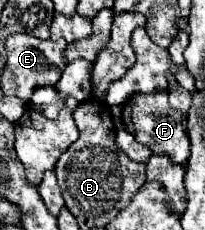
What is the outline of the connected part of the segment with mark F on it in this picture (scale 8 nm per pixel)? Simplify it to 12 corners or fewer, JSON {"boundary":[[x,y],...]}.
{"boundary":[[167,91],[135,93],[123,125],[155,155],[189,159],[185,115]]}

